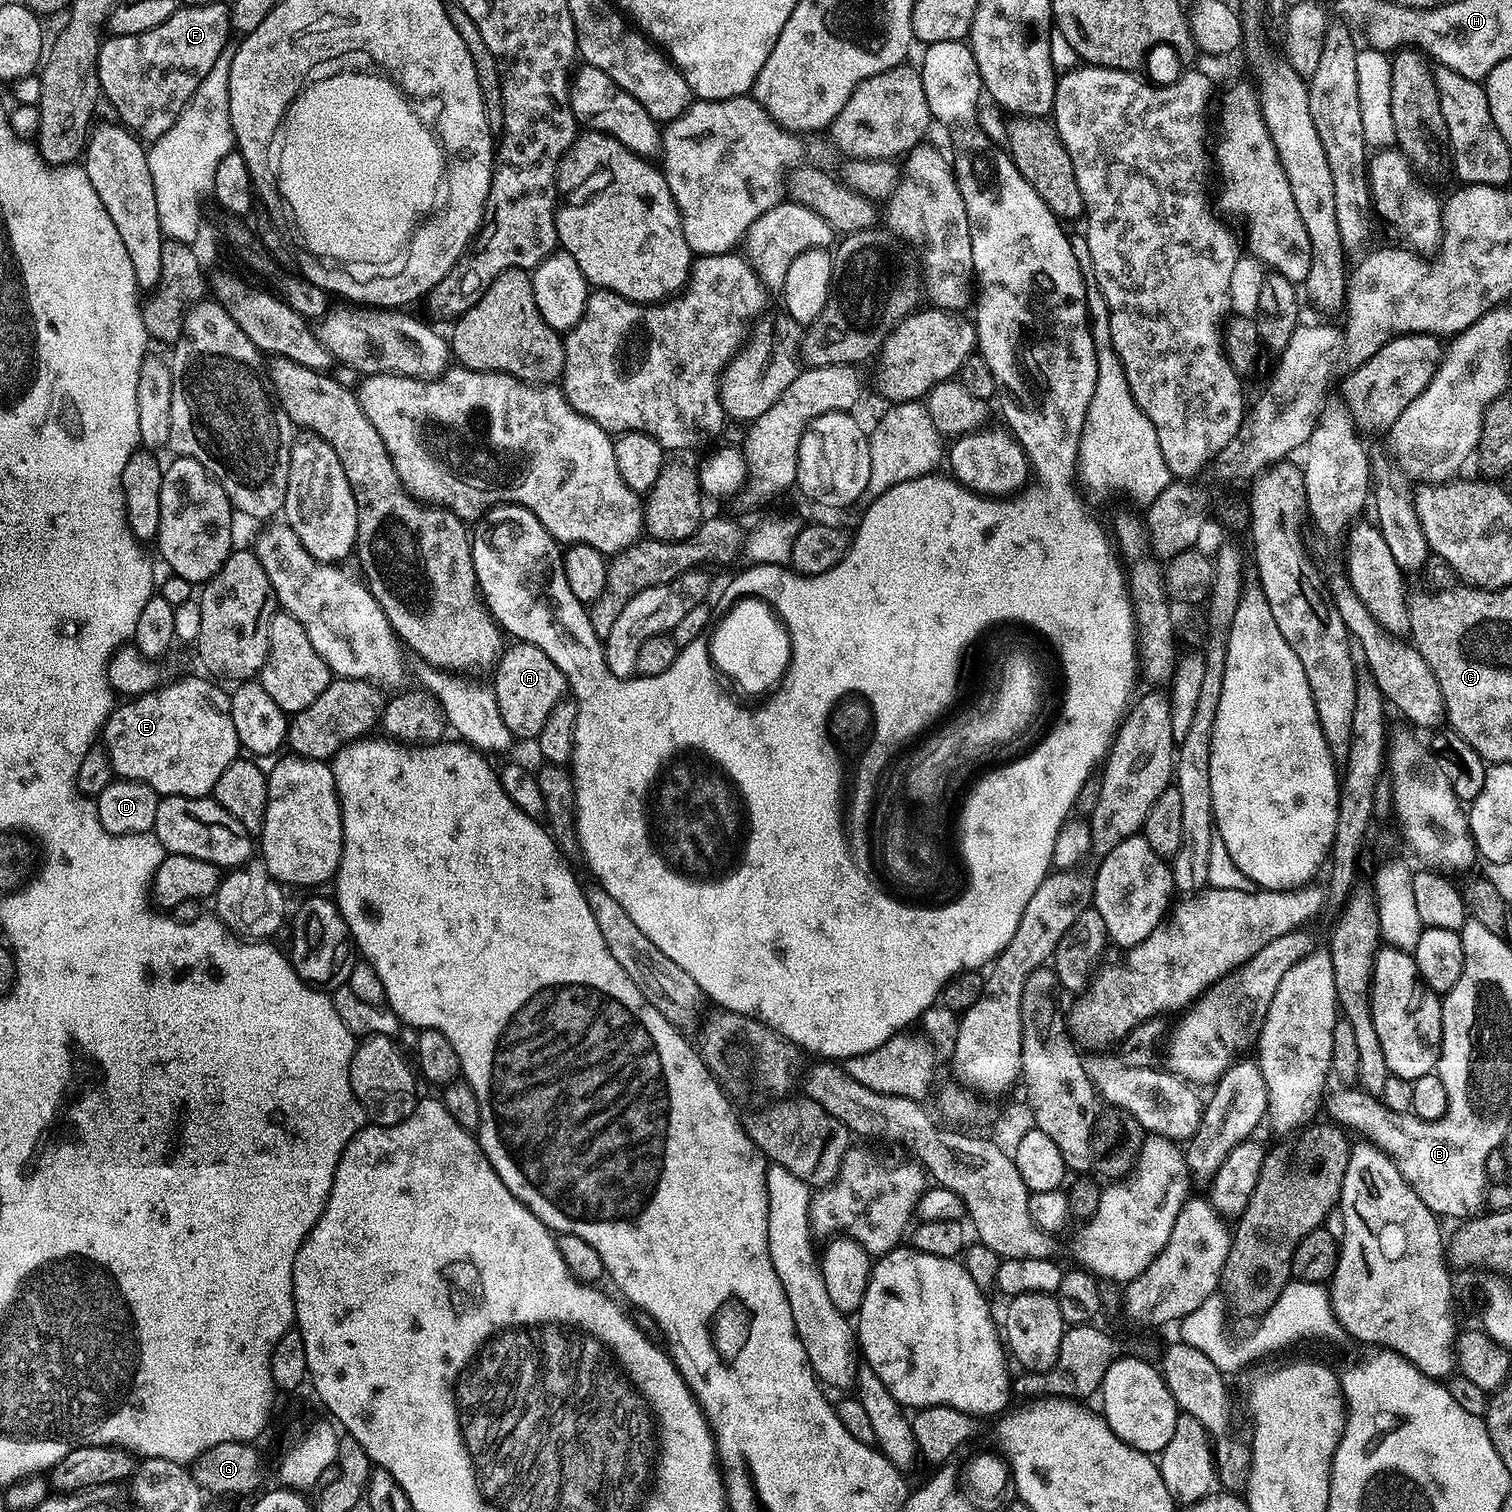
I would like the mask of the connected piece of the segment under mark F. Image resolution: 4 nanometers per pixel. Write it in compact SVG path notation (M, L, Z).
M192 4L189 6L181 6L174 14L170 14L170 18L166 18L166 22L162 22L162 26L154 26L154 30L146 30L137 36L114 36L109 35L107 39L100 45L100 53L98 54L98 66L96 73L100 79L100 90L103 99L112 103L112 108L116 111L115 119L123 124L137 140L141 142L155 142L162 138L162 134L166 134L170 130L170 126L174 126L174 122L182 114L182 110L187 108L190 98L198 90L198 86L202 82L202 78L211 76L214 62L221 59L225 55L224 43L230 37L230 8L225 4Z

